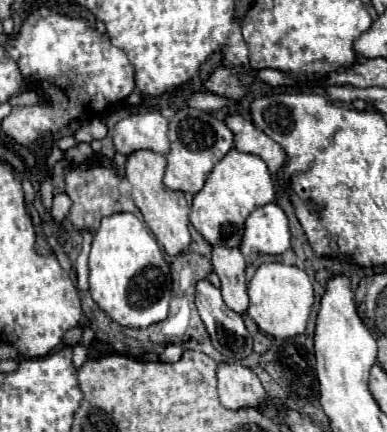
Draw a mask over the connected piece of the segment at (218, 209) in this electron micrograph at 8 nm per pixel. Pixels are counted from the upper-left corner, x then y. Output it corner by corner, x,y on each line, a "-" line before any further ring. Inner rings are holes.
231,149
209,173
205,187
195,195
189,221
193,227
203,235
209,245
225,245
225,247
239,247
245,219
257,207
275,201
275,187
269,177
267,165
249,153
239,153

